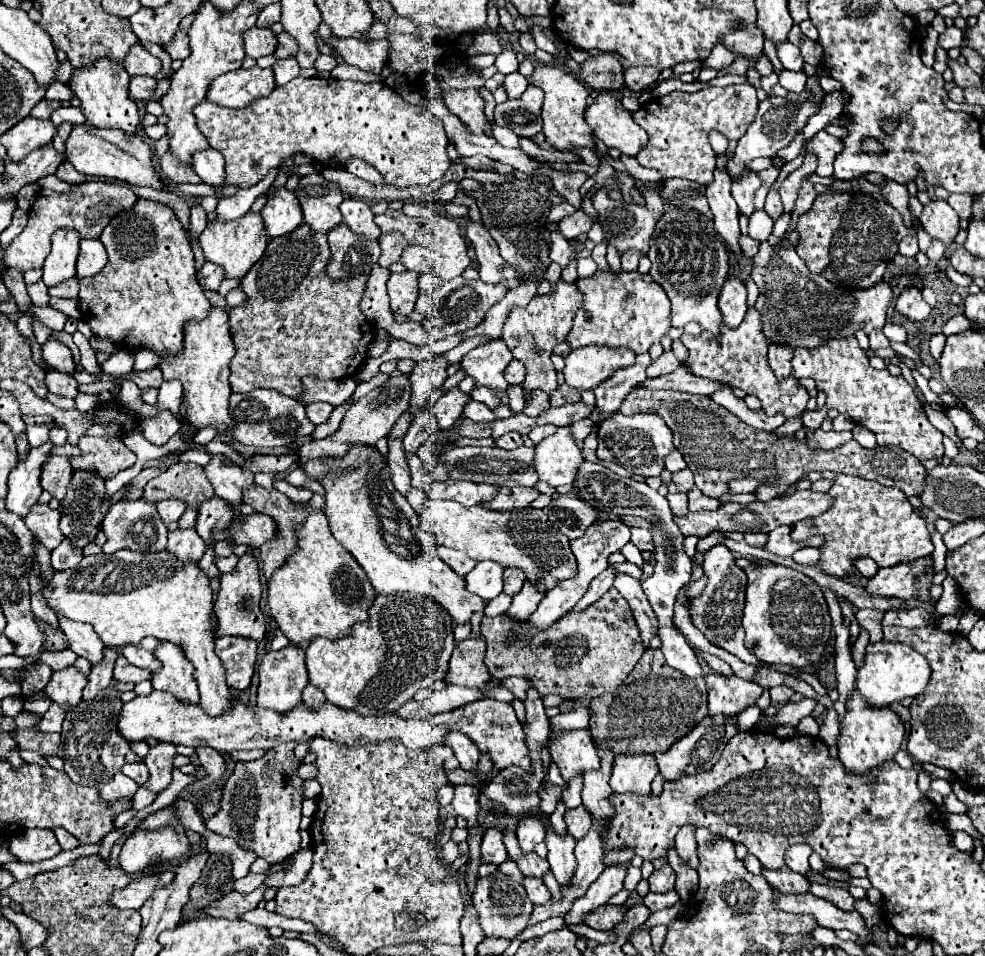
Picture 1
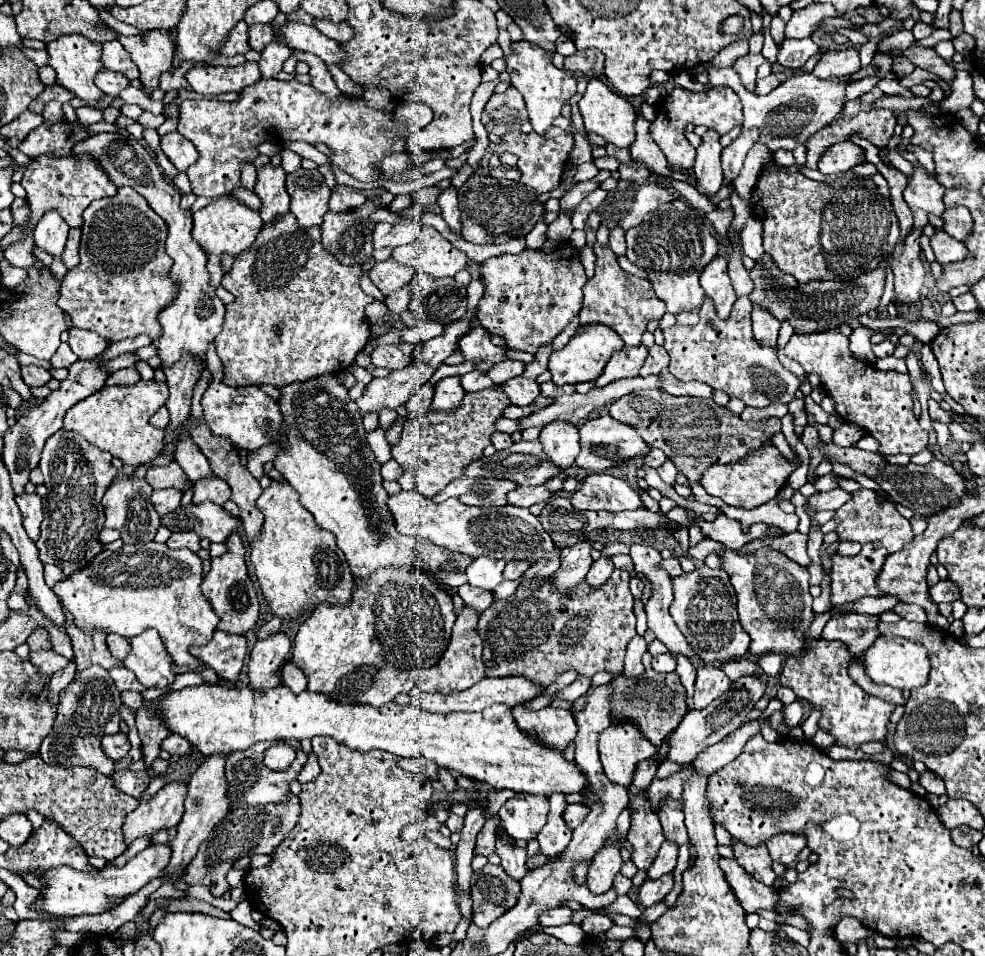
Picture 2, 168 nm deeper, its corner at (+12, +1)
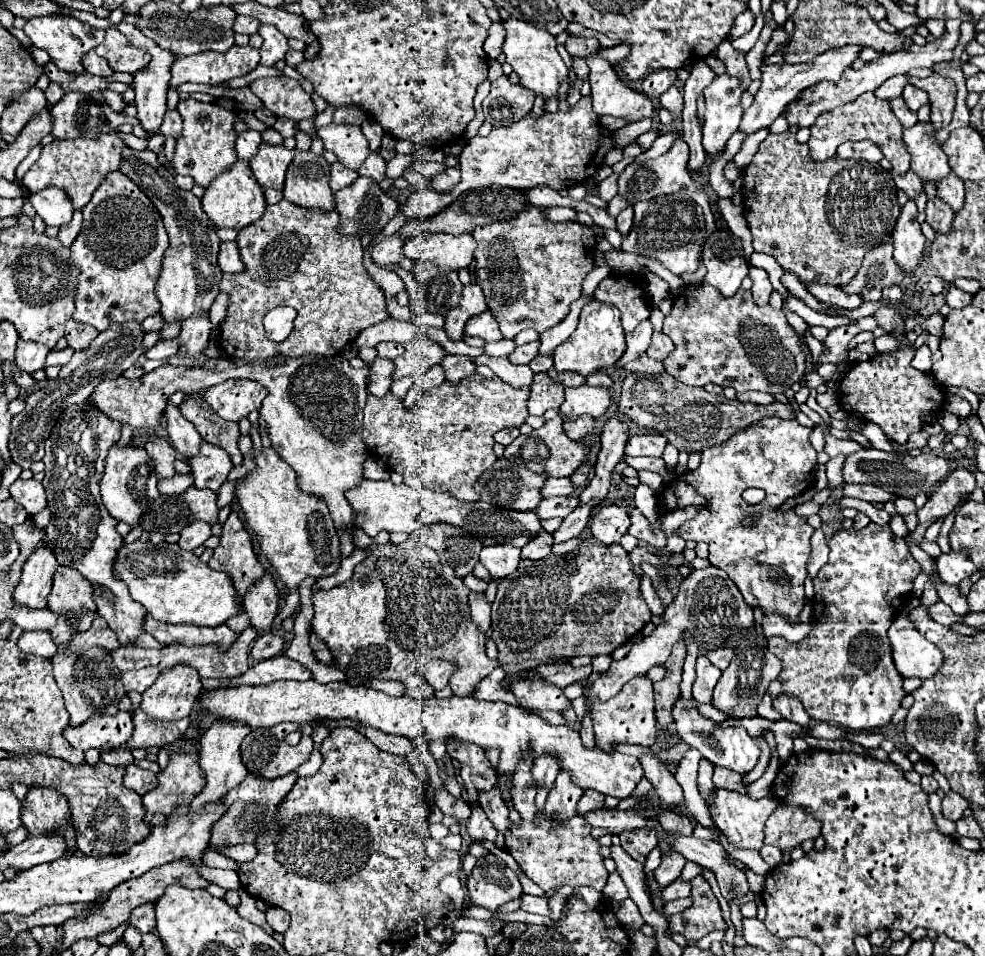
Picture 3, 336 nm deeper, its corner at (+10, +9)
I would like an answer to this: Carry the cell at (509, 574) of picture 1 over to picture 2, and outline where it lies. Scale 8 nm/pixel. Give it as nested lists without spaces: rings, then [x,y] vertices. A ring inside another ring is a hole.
[[[511,561],[511,563],[507,563],[507,567],[505,567],[505,571],[503,571],[503,577],[515,581],[515,579],[519,579],[519,577],[523,575],[523,571],[525,571],[527,567],[529,567],[529,565],[527,565],[525,561]]]

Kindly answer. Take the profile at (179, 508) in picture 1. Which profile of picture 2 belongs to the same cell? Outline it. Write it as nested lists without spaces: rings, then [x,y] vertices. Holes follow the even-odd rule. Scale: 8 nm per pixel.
[[[163,489],[163,491],[153,491],[153,497],[151,497],[151,503],[157,511],[159,517],[167,515],[167,513],[173,513],[177,507],[179,507],[179,501],[181,501],[183,493],[181,491],[175,491],[175,489]]]

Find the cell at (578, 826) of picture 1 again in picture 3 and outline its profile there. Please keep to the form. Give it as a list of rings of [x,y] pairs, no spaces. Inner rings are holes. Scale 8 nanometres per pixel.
[[[589,789],[589,791],[585,791],[585,795],[581,797],[581,801],[577,803],[577,811],[579,811],[579,815],[583,815],[583,813],[589,813],[589,811],[593,811],[593,809],[601,809],[603,805],[605,805],[605,795]]]

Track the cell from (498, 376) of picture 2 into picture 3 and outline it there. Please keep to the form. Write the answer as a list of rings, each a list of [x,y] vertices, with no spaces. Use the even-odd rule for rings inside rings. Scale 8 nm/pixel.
[[[533,341],[533,343],[521,345],[521,347],[517,347],[517,349],[509,355],[509,359],[511,359],[515,365],[525,365],[525,363],[529,365],[529,361],[531,361],[533,357],[537,357],[539,345],[541,345],[541,341]]]

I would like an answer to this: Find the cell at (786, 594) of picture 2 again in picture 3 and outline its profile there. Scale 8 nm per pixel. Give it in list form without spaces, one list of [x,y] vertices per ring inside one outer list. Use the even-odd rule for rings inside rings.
[[[769,417],[757,421],[749,429],[737,431],[725,443],[707,447],[701,465],[695,471],[675,475],[671,481],[663,483],[657,495],[659,519],[655,525],[651,525],[639,509],[629,511],[629,533],[661,551],[667,545],[661,517],[669,511],[695,507],[699,515],[679,527],[679,537],[685,541],[707,543],[709,563],[727,571],[749,607],[759,605],[765,615],[789,615],[795,621],[803,609],[803,581],[807,577],[811,551],[809,539],[815,529],[807,523],[807,517],[797,515],[795,509],[781,511],[781,505],[807,491],[815,481],[813,467],[817,465],[817,453],[809,443],[809,435],[811,427],[803,427],[795,419],[783,421]],[[747,487],[765,489],[765,499],[757,505],[747,505],[741,497]],[[739,515],[759,517],[751,527],[743,527]]]

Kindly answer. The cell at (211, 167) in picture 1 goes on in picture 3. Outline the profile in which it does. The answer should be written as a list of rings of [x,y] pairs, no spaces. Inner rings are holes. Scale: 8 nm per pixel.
[[[167,109],[165,111],[159,133],[165,135],[165,137],[175,137],[175,139],[179,137],[179,133],[181,133],[181,117],[179,117],[177,109]]]

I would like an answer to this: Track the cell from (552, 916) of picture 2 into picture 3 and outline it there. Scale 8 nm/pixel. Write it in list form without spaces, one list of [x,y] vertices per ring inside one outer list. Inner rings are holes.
[[[521,893],[521,909],[527,913],[539,913],[539,915],[549,915],[549,905],[545,897],[533,897],[527,893]]]

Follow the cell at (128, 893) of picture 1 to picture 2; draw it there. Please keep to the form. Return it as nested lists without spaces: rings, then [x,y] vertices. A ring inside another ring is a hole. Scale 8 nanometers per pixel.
[[[151,843],[145,851],[137,853],[135,857],[129,860],[127,865],[123,867],[103,867],[99,873],[79,873],[75,869],[69,869],[69,867],[57,867],[57,869],[51,869],[45,873],[45,883],[43,883],[43,891],[41,895],[45,897],[45,905],[41,907],[41,911],[47,911],[51,915],[83,915],[83,913],[103,913],[103,911],[109,911],[109,903],[121,903],[125,897],[137,893],[145,883],[154,878],[158,878],[164,875],[165,868],[169,864],[171,858],[171,849],[169,845],[155,845]]]

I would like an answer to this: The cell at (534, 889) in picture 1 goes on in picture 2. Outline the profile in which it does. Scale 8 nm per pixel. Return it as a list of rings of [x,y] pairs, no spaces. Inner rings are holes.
[[[497,843],[497,855],[501,857],[501,867],[511,879],[521,881],[529,873],[527,871],[527,849],[521,849],[521,847],[507,849],[507,845]]]

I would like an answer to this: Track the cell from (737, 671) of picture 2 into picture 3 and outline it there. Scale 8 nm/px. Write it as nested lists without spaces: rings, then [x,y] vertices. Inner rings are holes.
[[[721,647],[721,649],[715,649],[715,651],[707,653],[707,659],[709,659],[715,667],[719,667],[721,671],[729,665],[731,657],[733,657],[733,651],[731,651],[731,649],[727,649],[727,647]]]

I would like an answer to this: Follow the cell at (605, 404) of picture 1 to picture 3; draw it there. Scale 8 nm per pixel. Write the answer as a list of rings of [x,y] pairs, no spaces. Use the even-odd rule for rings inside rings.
[[[649,319],[643,321],[641,325],[637,325],[635,331],[625,333],[625,337],[627,337],[627,351],[625,351],[625,355],[617,361],[617,367],[621,367],[623,363],[639,357],[639,353],[645,353],[647,347],[649,347],[651,335],[653,335],[653,325],[651,325]]]

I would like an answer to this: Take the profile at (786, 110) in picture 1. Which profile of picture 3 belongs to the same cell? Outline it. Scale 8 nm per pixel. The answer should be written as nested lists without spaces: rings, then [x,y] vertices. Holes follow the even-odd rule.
[[[959,19],[946,20],[945,35],[941,35],[939,39],[935,39],[933,43],[927,43],[923,47],[919,45],[911,45],[909,49],[903,49],[903,51],[895,51],[895,53],[889,53],[889,55],[883,55],[881,59],[875,59],[871,63],[867,63],[863,69],[845,69],[845,77],[833,85],[831,81],[821,81],[809,89],[803,91],[803,99],[801,101],[793,101],[789,103],[789,111],[787,111],[787,121],[793,125],[797,123],[799,127],[811,127],[817,119],[817,115],[833,109],[833,107],[839,107],[839,105],[845,105],[849,101],[853,101],[855,97],[859,97],[861,93],[865,91],[875,91],[881,83],[885,83],[887,79],[895,77],[895,75],[901,75],[901,73],[909,73],[911,69],[931,69],[935,63],[941,63],[941,61],[951,61],[953,59],[953,49],[961,37],[959,33],[959,27],[961,27],[961,21]]]

